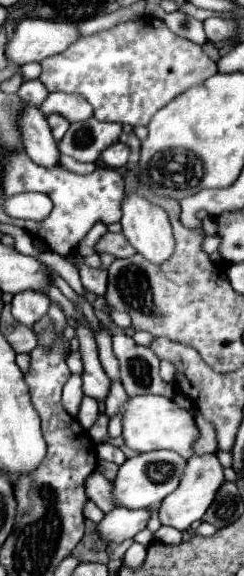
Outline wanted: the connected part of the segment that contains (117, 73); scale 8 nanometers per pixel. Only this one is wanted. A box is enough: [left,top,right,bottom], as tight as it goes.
[40,16,218,126]

